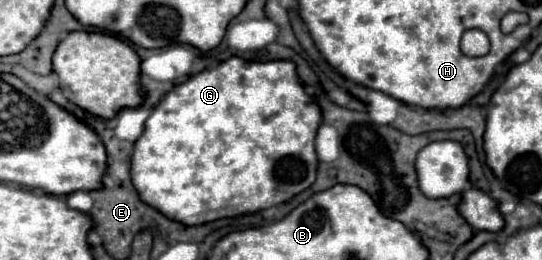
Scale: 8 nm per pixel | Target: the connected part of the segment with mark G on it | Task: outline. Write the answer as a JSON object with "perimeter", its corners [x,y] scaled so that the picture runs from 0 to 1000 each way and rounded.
{"perimeter":[[[428,215],[417,238],[402,246],[399,262],[384,262],[384,269],[347,300],[343,315],[328,323],[284,415],[280,446],[269,462],[266,515],[247,554],[244,700],[247,700],[251,731],[258,738],[262,777],[277,785],[280,800],[299,815],[303,831],[310,831],[317,846],[328,846],[328,854],[336,854],[343,869],[365,869],[365,862],[384,862],[384,854],[395,854],[395,846],[406,846],[406,838],[439,838],[439,831],[450,831],[450,823],[469,823],[469,815],[502,800],[509,785],[531,777],[535,762],[542,762],[546,746],[561,738],[565,723],[572,723],[579,708],[583,654],[587,654],[587,631],[590,631],[590,615],[583,600],[579,538],[583,538],[583,508],[587,508],[590,469],[594,469],[590,408],[583,400],[583,385],[576,369],[568,369],[561,354],[561,331],[554,323],[542,238],[535,238],[535,231],[458,238],[458,231],[446,231],[439,215]]]}

